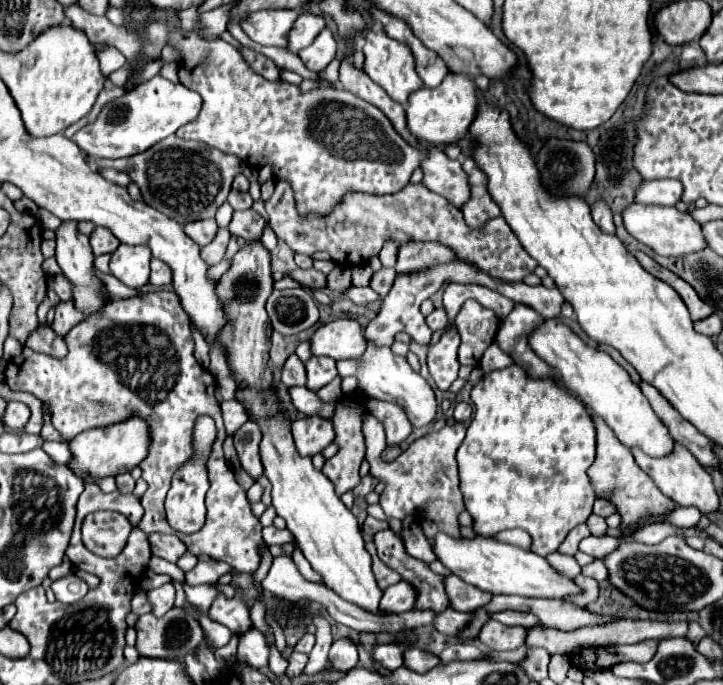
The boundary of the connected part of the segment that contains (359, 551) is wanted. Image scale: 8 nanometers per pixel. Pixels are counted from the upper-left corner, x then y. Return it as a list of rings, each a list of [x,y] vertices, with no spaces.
[[[279,403],[275,413],[267,417],[249,415],[249,421],[257,423],[263,433],[259,453],[265,467],[265,477],[273,485],[273,507],[277,509],[277,515],[285,519],[287,529],[297,539],[299,549],[307,561],[317,573],[321,573],[325,585],[337,591],[339,597],[381,615],[377,605],[383,597],[383,591],[375,583],[371,571],[371,555],[365,549],[361,529],[353,513],[335,495],[333,483],[313,467],[311,457],[297,453],[291,437],[291,417],[287,409]]]

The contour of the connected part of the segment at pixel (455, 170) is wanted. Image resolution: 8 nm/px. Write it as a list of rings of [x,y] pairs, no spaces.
[[[431,147],[419,167],[423,169],[423,185],[429,191],[443,195],[455,207],[461,207],[469,199],[469,181],[461,163],[449,159],[441,149]]]

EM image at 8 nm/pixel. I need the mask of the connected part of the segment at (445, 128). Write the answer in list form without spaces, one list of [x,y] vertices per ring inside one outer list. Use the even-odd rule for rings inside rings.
[[[449,73],[443,83],[435,89],[421,87],[421,91],[415,91],[409,97],[409,105],[405,107],[407,111],[407,127],[409,131],[427,143],[433,145],[445,145],[445,143],[455,143],[457,139],[467,137],[469,133],[469,123],[475,117],[477,111],[477,87],[473,79],[467,75],[457,75]]]

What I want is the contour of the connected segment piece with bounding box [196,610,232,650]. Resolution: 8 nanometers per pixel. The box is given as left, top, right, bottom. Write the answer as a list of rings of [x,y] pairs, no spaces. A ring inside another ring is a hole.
[[[196,610],[196,612],[201,618],[199,619],[200,625],[210,641],[210,649],[216,650],[218,647],[225,646],[230,641],[232,632],[226,626],[210,619],[208,615],[199,610]]]

